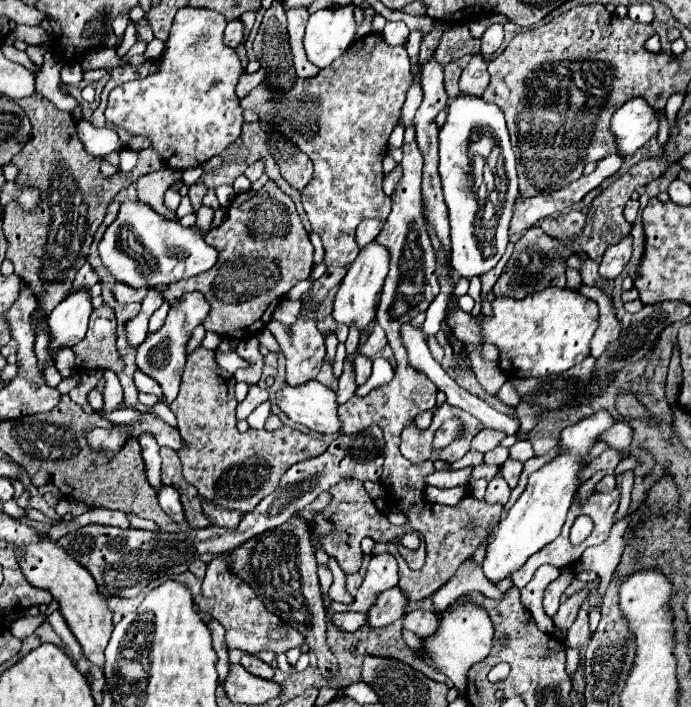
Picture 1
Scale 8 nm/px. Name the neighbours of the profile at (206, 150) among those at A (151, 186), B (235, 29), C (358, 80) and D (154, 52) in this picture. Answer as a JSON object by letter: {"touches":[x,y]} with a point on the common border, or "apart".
{"A":{"touches":[174,168]},"B":{"touches":[223,40]},"C":{"touches":[239,105]},"D":{"touches":[162,52]}}

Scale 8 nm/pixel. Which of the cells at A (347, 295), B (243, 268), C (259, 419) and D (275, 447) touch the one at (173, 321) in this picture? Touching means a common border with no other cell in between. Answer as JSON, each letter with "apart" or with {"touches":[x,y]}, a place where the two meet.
{"A":"apart","B":{"touches":[203,297]},"C":"apart","D":{"touches":[181,378]}}

